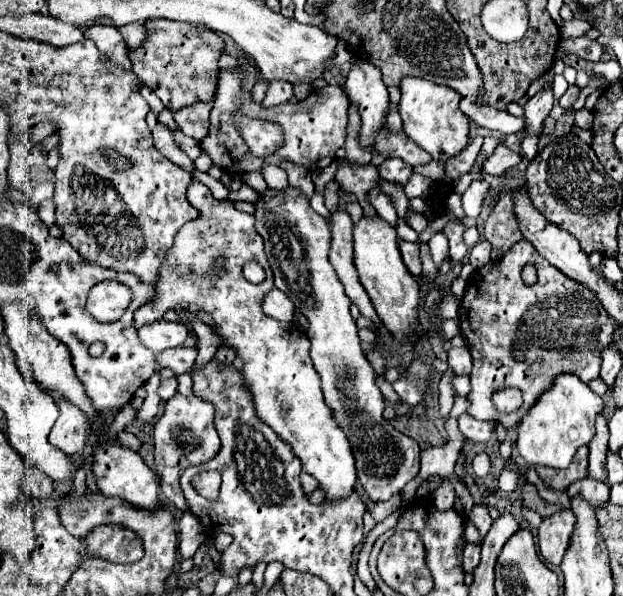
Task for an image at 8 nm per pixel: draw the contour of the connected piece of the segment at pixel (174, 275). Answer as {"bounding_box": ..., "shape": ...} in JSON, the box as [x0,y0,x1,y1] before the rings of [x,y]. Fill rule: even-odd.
{"bounding_box":[134,181,358,499],"shape":[[[192,181],[192,185],[188,187],[188,201],[192,203],[192,207],[200,211],[200,219],[188,222],[179,230],[174,245],[160,268],[158,281],[156,281],[156,297],[150,305],[144,305],[134,313],[134,325],[140,329],[142,325],[164,317],[168,309],[176,309],[180,303],[204,307],[204,311],[214,317],[218,325],[218,333],[224,339],[224,345],[234,347],[236,355],[242,357],[244,361],[242,373],[252,393],[256,413],[260,415],[260,419],[268,423],[286,443],[292,445],[294,453],[302,461],[302,469],[320,481],[320,489],[326,493],[326,499],[338,499],[338,497],[350,495],[358,479],[354,457],[352,457],[352,447],[344,431],[336,425],[330,407],[324,403],[324,395],[320,389],[320,375],[316,375],[316,369],[312,367],[312,359],[308,355],[310,341],[302,331],[298,331],[294,323],[276,321],[264,315],[262,311],[262,299],[274,287],[274,279],[272,279],[272,271],[264,253],[264,241],[254,229],[254,217],[234,209],[234,203],[230,201],[216,201],[210,189],[198,181]],[[223,260],[225,260],[224,265],[216,272],[214,266]],[[248,261],[258,261],[264,267],[266,279],[262,285],[252,285],[250,281],[244,279],[242,267]]]}

